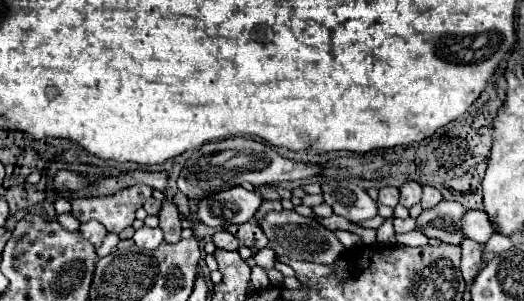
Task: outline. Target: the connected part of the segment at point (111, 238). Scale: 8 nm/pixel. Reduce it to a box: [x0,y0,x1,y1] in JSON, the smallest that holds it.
[97,233,120,257]

